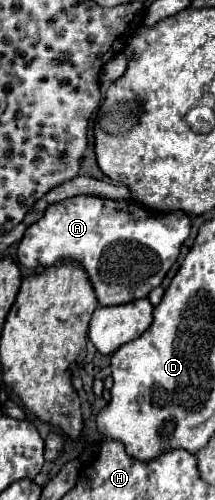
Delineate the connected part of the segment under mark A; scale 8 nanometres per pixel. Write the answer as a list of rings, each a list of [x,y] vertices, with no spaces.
[[[77,195],[47,207],[45,215],[25,231],[19,243],[17,257],[21,265],[31,271],[47,269],[57,261],[75,261],[85,269],[99,305],[123,305],[133,299],[147,297],[151,289],[161,285],[167,271],[177,261],[179,249],[183,241],[189,237],[189,233],[191,233],[191,219],[183,211],[161,213],[147,209],[135,199],[113,201],[97,195]]]

